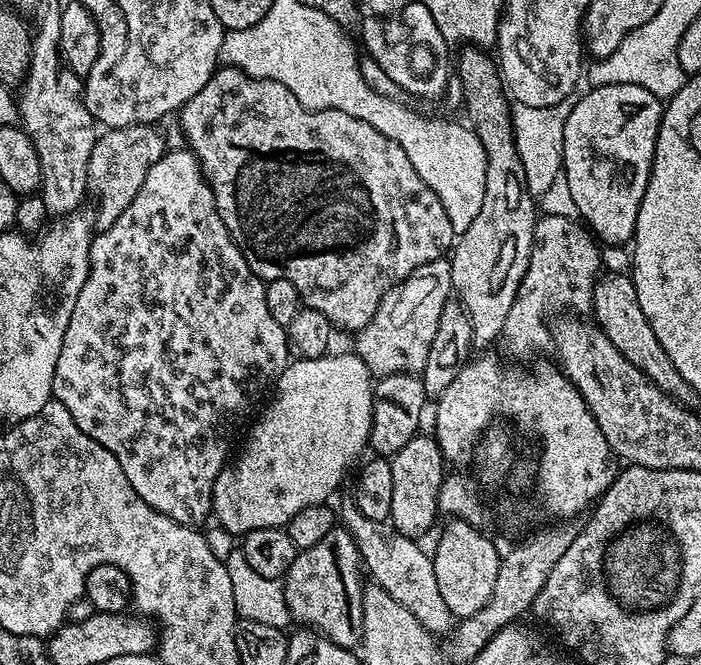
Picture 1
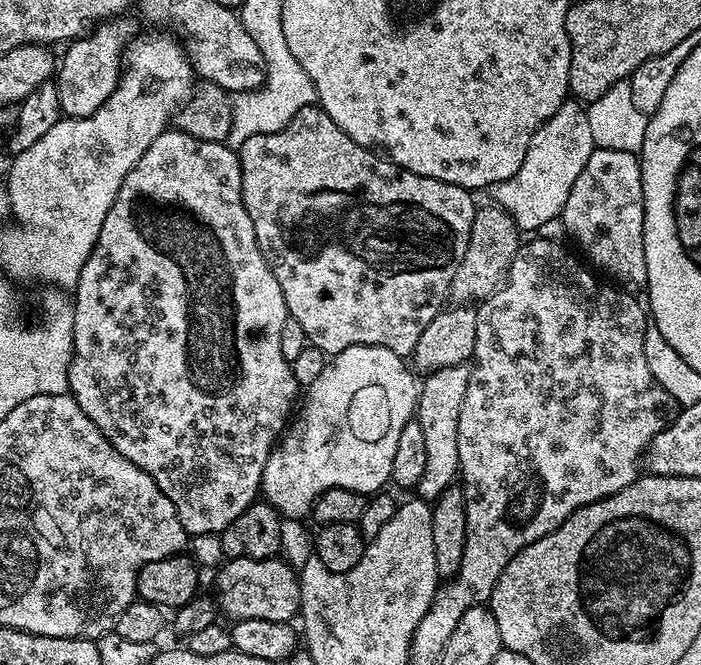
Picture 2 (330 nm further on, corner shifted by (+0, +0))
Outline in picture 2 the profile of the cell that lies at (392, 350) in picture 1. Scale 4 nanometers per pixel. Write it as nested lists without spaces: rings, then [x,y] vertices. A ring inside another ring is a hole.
[[[495,202],[481,203],[474,214],[474,226],[470,226],[470,242],[466,246],[466,254],[462,254],[462,262],[452,283],[451,299],[457,305],[468,306],[473,302],[483,302],[495,294],[508,279],[508,271],[521,243],[522,233],[506,209]]]

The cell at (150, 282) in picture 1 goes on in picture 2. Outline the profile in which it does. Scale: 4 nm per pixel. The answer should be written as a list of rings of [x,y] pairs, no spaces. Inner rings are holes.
[[[165,130],[161,136],[154,138],[154,142],[150,142],[150,150],[146,150],[146,154],[142,154],[142,158],[138,158],[138,162],[130,170],[130,174],[126,174],[126,178],[118,190],[118,198],[114,198],[114,206],[110,206],[110,214],[106,214],[106,222],[102,222],[98,242],[90,254],[90,258],[86,258],[86,266],[82,266],[82,274],[74,289],[74,346],[68,371],[68,392],[78,402],[78,406],[82,406],[86,418],[90,418],[90,422],[94,422],[94,426],[98,426],[98,430],[102,430],[102,434],[114,447],[126,458],[130,458],[130,462],[134,462],[134,466],[146,470],[146,474],[150,474],[150,478],[154,478],[158,490],[162,490],[162,494],[166,494],[166,498],[170,498],[170,502],[174,502],[174,510],[189,537],[212,535],[215,537],[224,532],[226,526],[230,526],[230,522],[234,522],[234,518],[238,518],[238,514],[242,514],[242,510],[257,503],[258,497],[261,495],[260,483],[262,482],[262,474],[266,470],[266,462],[270,458],[273,448],[281,439],[298,400],[298,392],[296,396],[298,385],[292,373],[291,363],[286,358],[282,358],[282,322],[286,322],[288,315],[282,286],[278,286],[278,278],[274,278],[266,258],[260,252],[254,234],[254,222],[250,222],[250,214],[246,214],[246,206],[242,202],[242,170],[240,169],[239,155],[229,148],[227,143],[206,142],[202,138],[194,138],[185,132]]]

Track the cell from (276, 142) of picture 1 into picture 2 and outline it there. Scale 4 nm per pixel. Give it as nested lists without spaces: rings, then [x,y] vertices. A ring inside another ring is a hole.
[[[319,106],[298,110],[298,114],[294,114],[294,118],[282,130],[246,138],[244,145],[238,149],[238,155],[242,170],[242,202],[246,206],[246,214],[250,214],[250,222],[254,222],[254,234],[260,252],[266,258],[274,278],[278,278],[278,286],[282,286],[288,314],[302,325],[302,330],[306,330],[309,345],[322,350],[329,357],[336,356],[350,346],[363,344],[382,346],[386,350],[394,350],[394,354],[399,356],[411,357],[414,346],[418,346],[418,338],[422,338],[422,330],[426,330],[426,326],[430,326],[433,318],[445,307],[444,299],[449,299],[462,254],[466,254],[466,246],[470,242],[470,226],[474,226],[478,204],[472,201],[473,193],[450,182],[438,182],[438,178],[414,174],[373,149],[354,142],[354,138],[347,136],[338,122],[334,122],[334,118],[330,118],[330,114],[326,114]]]

